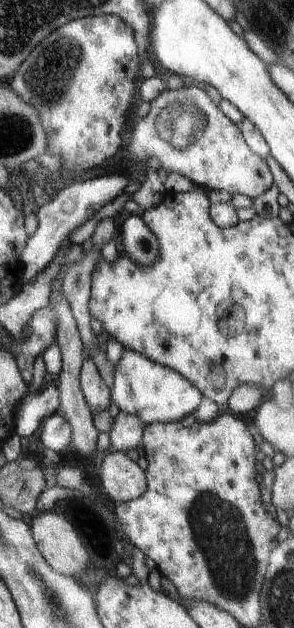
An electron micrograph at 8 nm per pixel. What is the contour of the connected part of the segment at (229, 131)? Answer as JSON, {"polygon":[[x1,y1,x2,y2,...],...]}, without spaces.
{"polygon":[[199,86,181,87,178,90,166,88,153,102,150,102,149,113,143,118,134,116,128,126,129,142,125,147,129,150,130,156,136,160,148,160,155,156,159,160,160,168,165,172,178,172,187,176,198,187,207,193,214,190,229,192,229,194,243,194,254,202,261,198,271,186,274,185,271,171,265,159,251,152,247,146,240,127,211,100,211,97]]}

